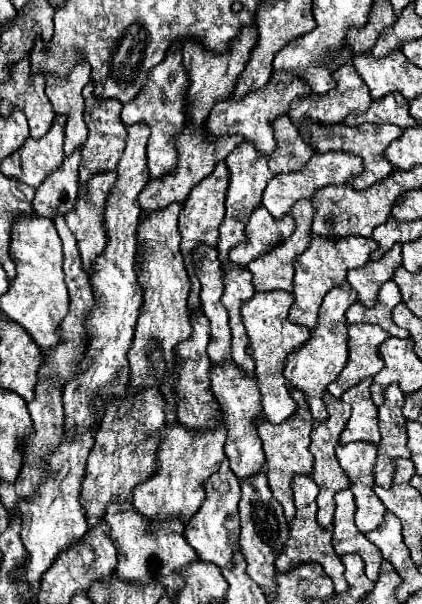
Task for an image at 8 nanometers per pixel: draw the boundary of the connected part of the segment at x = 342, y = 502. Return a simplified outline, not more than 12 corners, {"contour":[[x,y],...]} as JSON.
{"contour":[[352,491],[334,497],[334,549],[356,553],[366,577],[380,575],[380,551],[354,525]]}

